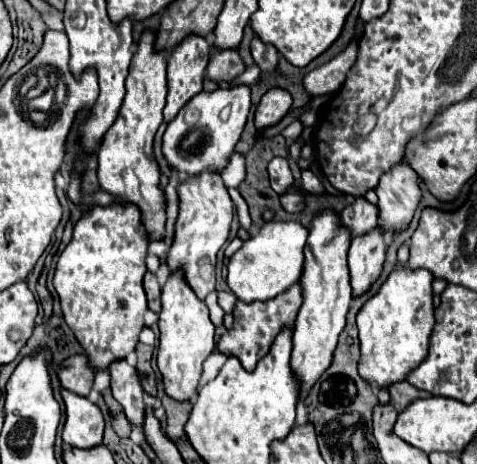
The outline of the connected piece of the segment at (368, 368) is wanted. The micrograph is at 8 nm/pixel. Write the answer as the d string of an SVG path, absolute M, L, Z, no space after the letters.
M395 265L381 289L357 313L361 363L359 375L365 381L375 381L387 387L403 381L405 375L427 355L429 335L435 325L433 305L433 273L427 269L411 269L409 265Z

